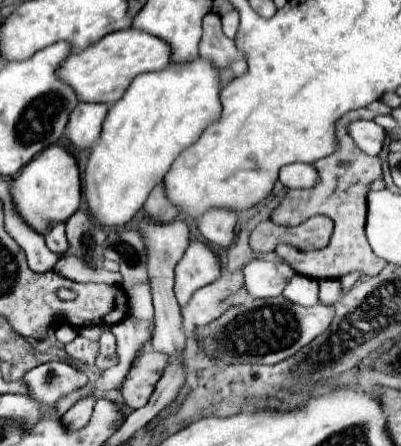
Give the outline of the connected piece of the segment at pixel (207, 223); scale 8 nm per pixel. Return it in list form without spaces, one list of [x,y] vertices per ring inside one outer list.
[[[209,210],[205,218],[197,222],[203,238],[219,248],[229,248],[235,242],[237,214],[229,210]]]

